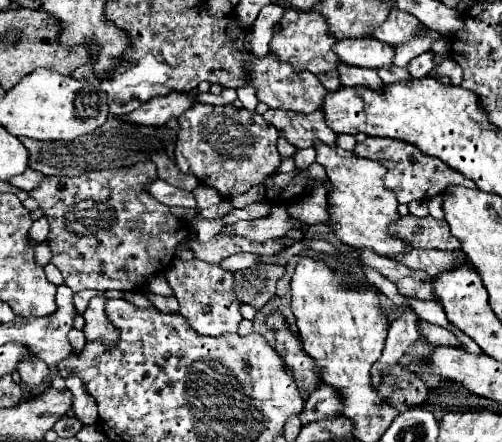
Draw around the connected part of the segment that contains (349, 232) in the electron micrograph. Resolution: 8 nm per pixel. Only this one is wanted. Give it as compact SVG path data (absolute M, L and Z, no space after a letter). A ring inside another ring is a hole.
M324 143L314 147L318 153L316 161L324 165L326 175L334 185L334 191L328 195L328 225L334 229L336 237L350 247L368 247L378 255L390 259L396 259L400 253L410 251L410 243L396 237L394 233L388 233L388 227L400 217L400 213L396 195L392 193L392 189L386 189L382 185L382 177L386 175L384 165L366 157L354 157L354 153L340 147L332 149Z

